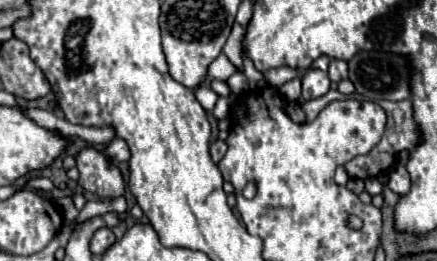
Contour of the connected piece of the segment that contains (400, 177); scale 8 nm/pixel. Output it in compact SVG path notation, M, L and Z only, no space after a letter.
M396 162L396 166L390 170L390 182L388 182L388 188L396 194L406 194L410 190L410 176L404 168L402 162Z

